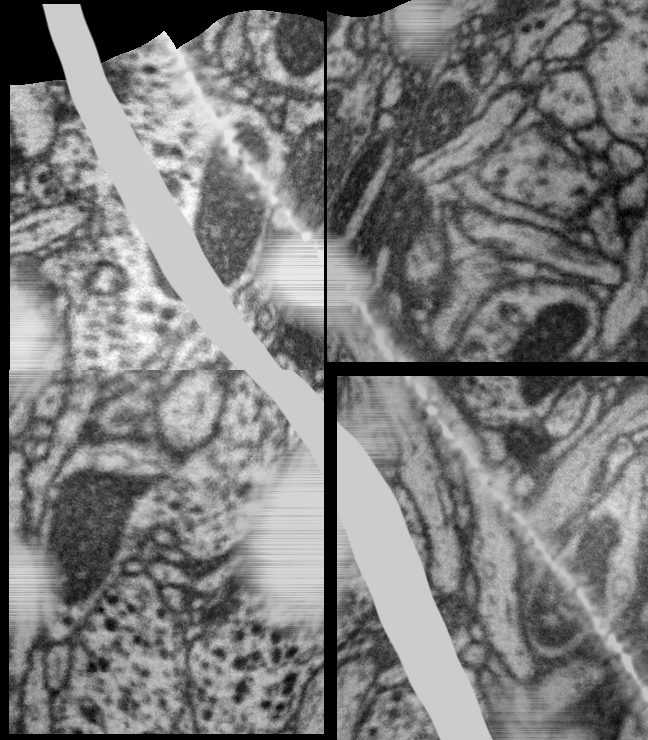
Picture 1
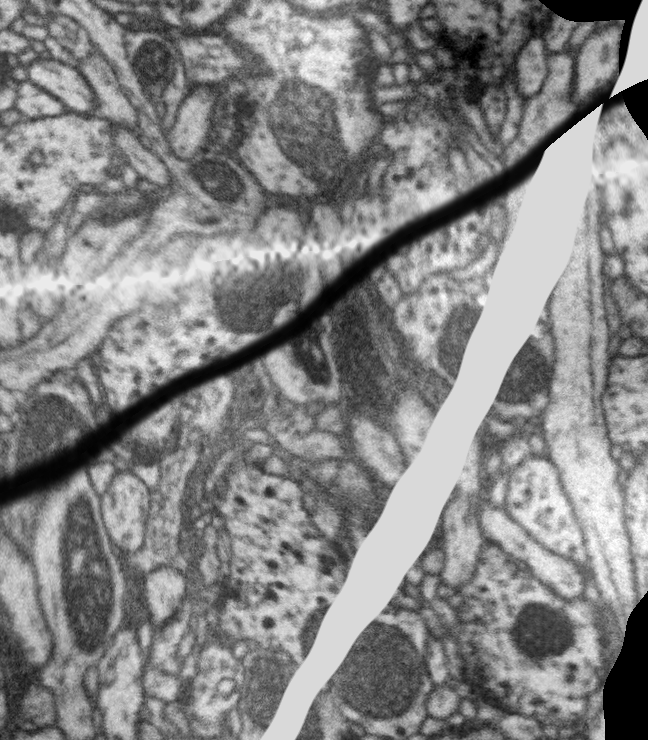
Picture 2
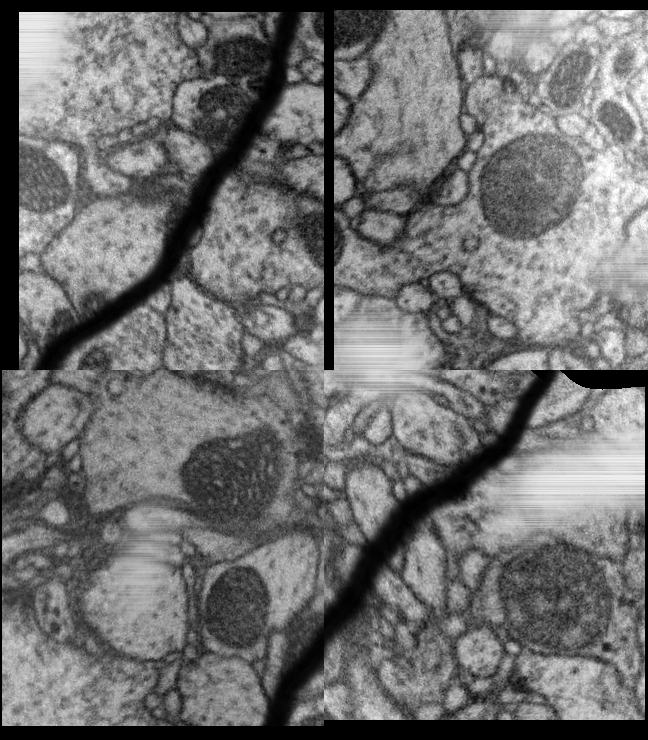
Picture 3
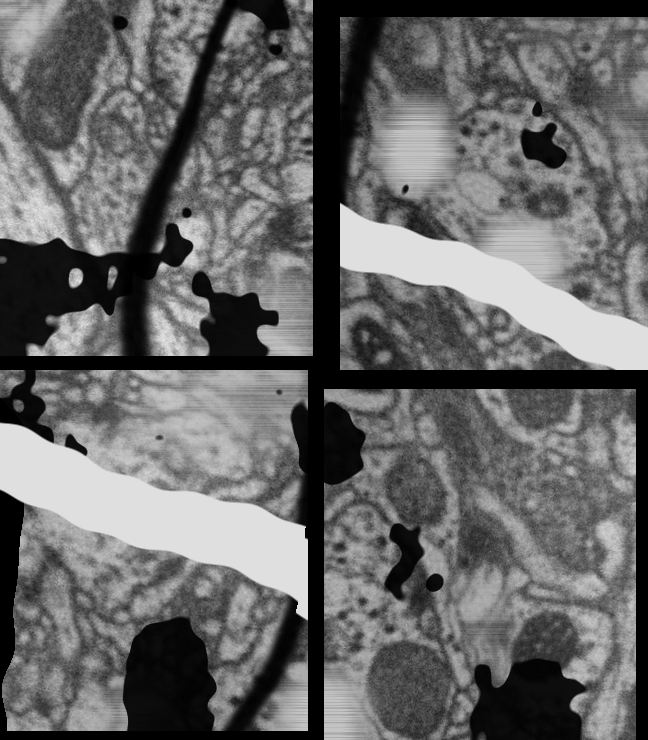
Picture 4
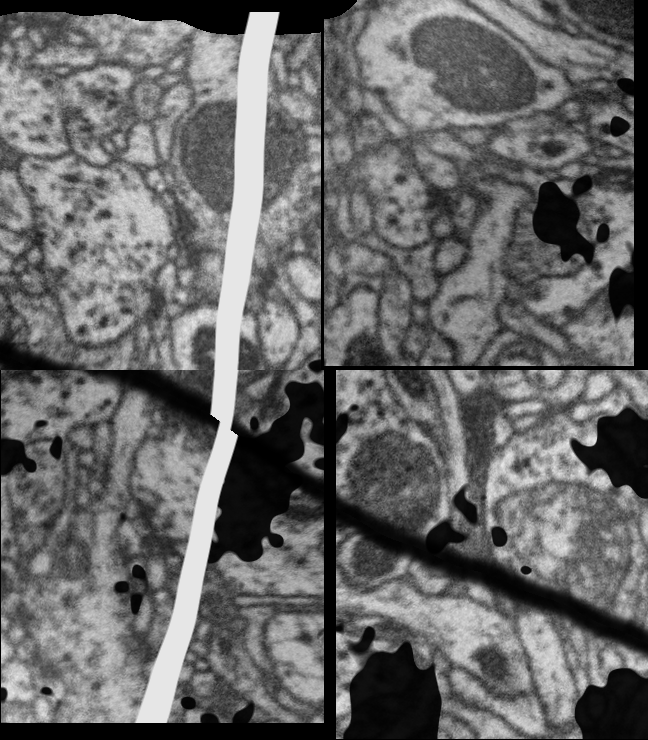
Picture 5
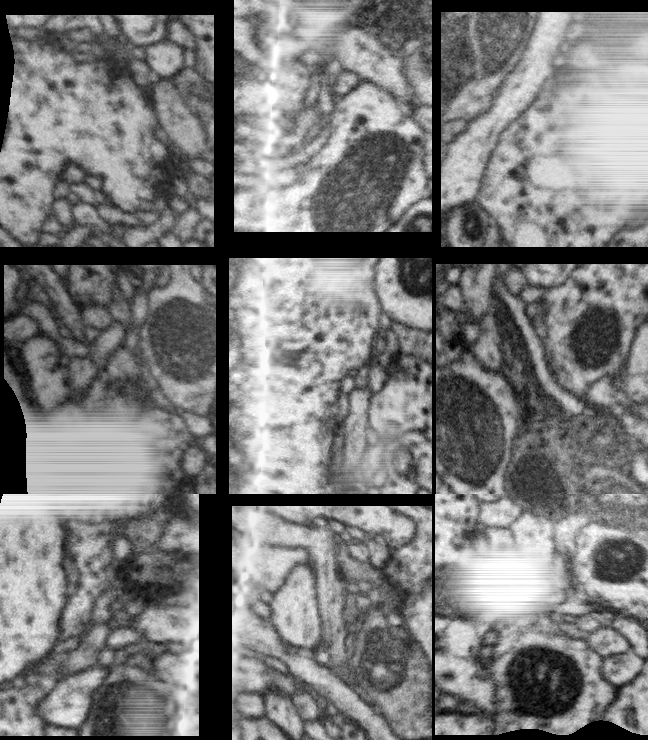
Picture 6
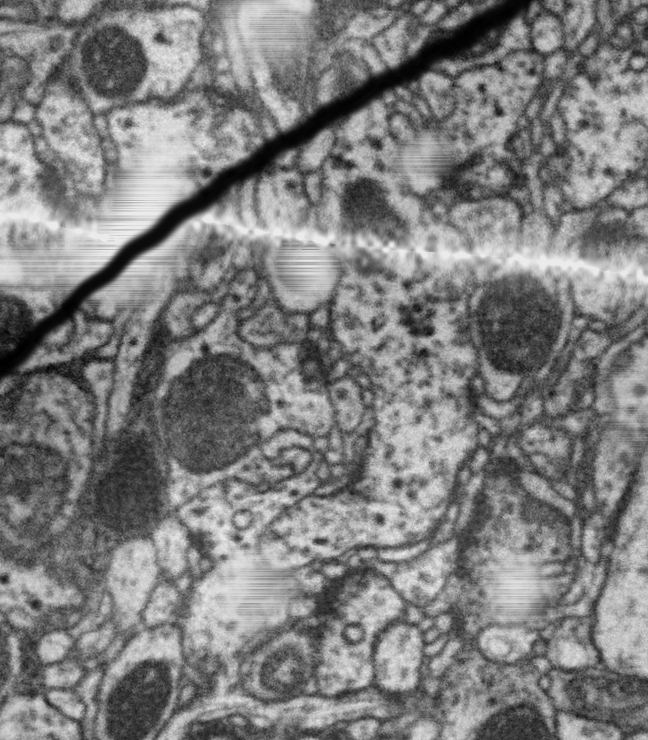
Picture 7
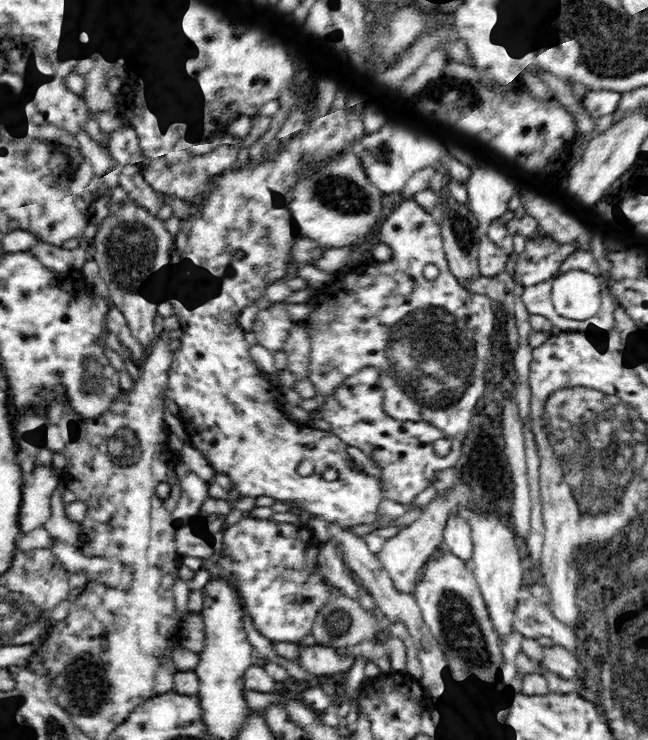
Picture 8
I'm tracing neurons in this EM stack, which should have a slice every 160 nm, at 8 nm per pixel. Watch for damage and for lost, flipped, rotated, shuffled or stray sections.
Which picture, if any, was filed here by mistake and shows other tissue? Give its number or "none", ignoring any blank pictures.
3

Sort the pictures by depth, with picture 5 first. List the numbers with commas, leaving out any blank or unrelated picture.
5, 8, 7, 6, 4, 2, 1

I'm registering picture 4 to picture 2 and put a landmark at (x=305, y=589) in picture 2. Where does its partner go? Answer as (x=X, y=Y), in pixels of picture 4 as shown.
(x=384, y=630)

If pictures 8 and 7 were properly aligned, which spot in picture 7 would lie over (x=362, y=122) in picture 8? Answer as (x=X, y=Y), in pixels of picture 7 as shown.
(x=331, y=189)

